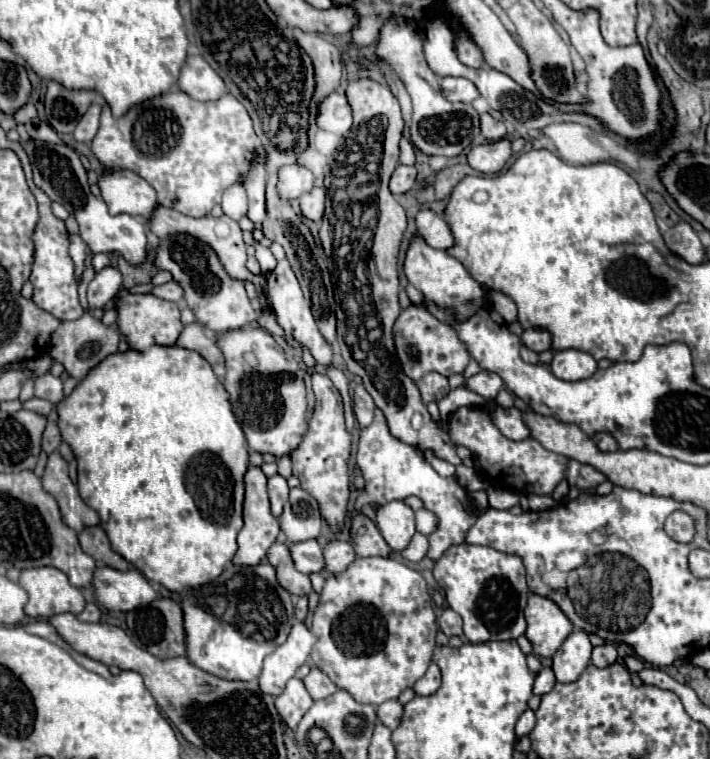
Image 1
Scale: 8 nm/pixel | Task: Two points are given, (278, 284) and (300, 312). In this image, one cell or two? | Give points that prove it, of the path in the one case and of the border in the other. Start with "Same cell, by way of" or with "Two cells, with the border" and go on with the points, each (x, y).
Same cell, by way of (282, 302)

